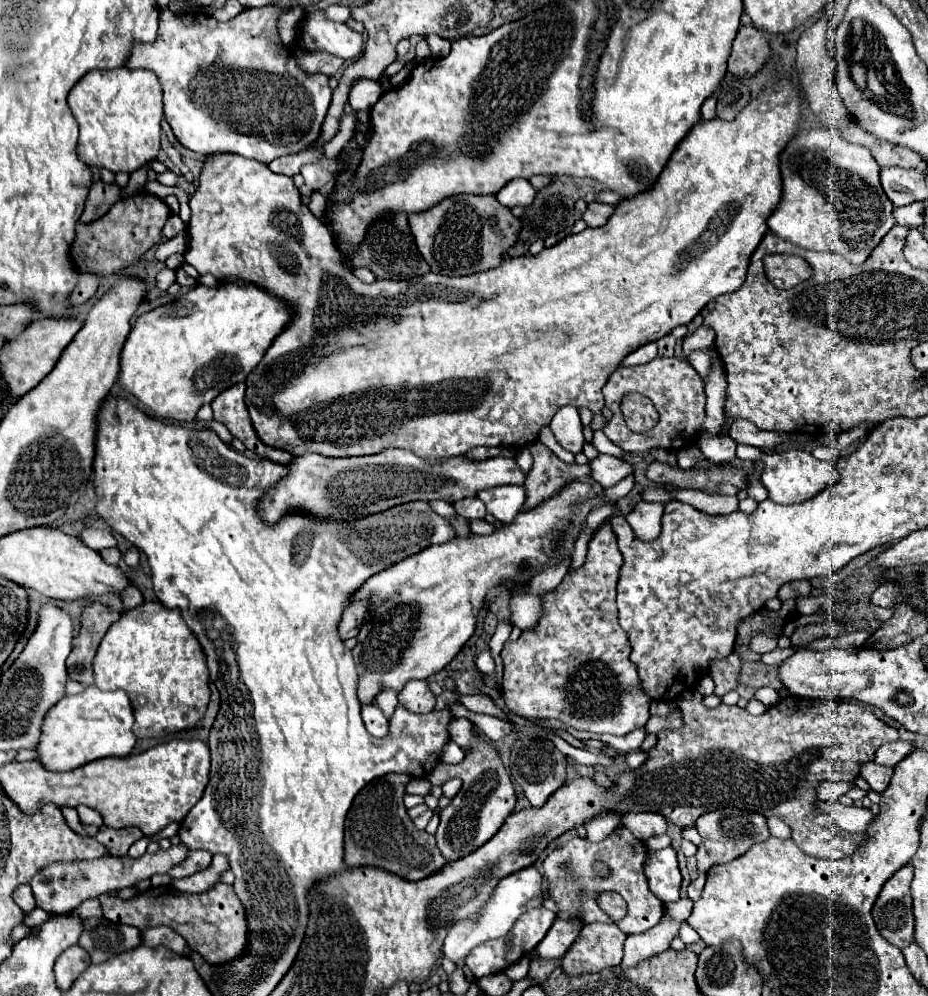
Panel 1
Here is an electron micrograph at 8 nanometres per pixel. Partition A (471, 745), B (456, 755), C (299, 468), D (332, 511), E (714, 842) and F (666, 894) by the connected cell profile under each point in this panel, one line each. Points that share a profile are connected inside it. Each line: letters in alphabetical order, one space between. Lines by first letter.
A
B
C D
E
F

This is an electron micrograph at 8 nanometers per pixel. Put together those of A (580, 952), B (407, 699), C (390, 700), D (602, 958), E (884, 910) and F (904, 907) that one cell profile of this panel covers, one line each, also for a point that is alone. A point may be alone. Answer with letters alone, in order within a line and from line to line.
A D
B
C
E F

